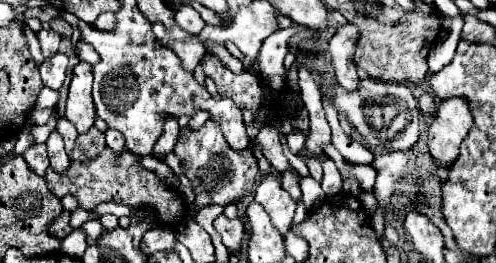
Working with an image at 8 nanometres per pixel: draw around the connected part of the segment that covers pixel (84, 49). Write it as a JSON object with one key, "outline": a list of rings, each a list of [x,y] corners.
{"outline":[[[80,42],[78,44],[78,58],[82,60],[82,62],[88,62],[88,64],[98,64],[100,62],[100,56],[98,56],[98,52],[90,46],[90,44],[86,44],[86,42]]]}

